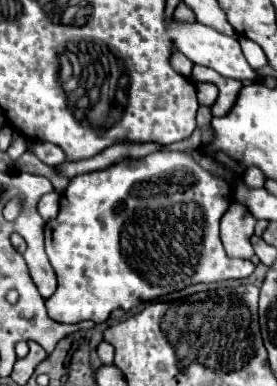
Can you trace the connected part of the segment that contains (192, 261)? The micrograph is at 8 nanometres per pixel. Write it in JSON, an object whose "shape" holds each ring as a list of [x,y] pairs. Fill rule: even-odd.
{"shape":[[[159,150],[159,152],[153,152],[153,154],[139,158],[139,160],[125,158],[125,160],[117,162],[105,170],[75,176],[69,182],[69,186],[65,188],[65,194],[61,196],[61,210],[59,210],[57,218],[53,218],[45,224],[45,252],[47,252],[49,262],[57,274],[57,280],[59,280],[57,292],[47,300],[49,316],[55,322],[67,322],[67,324],[77,324],[83,320],[105,322],[109,318],[109,314],[117,308],[131,310],[143,302],[149,302],[153,298],[165,296],[169,292],[181,290],[181,288],[191,286],[191,284],[219,282],[219,280],[231,280],[231,278],[247,278],[255,270],[255,266],[251,262],[229,258],[221,246],[221,240],[219,240],[219,220],[225,214],[225,210],[229,208],[231,196],[233,196],[233,184],[227,178],[205,170],[189,152],[175,152],[175,150]]]}

